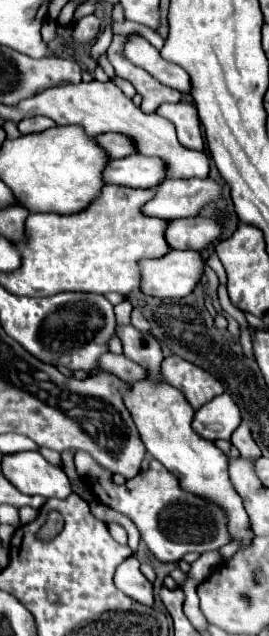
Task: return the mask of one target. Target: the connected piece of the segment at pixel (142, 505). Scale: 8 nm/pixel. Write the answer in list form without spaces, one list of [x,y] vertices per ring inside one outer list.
[[[86,451],[75,454],[74,464],[78,475],[102,505],[130,517],[136,523],[142,537],[146,539],[148,549],[160,561],[180,561],[190,551],[202,555],[230,543],[230,533],[226,533],[226,513],[216,503],[182,491],[178,479],[156,459],[150,461],[146,471],[140,471],[124,485],[116,485],[112,481],[112,473],[104,467],[98,467],[98,463],[94,463]]]

